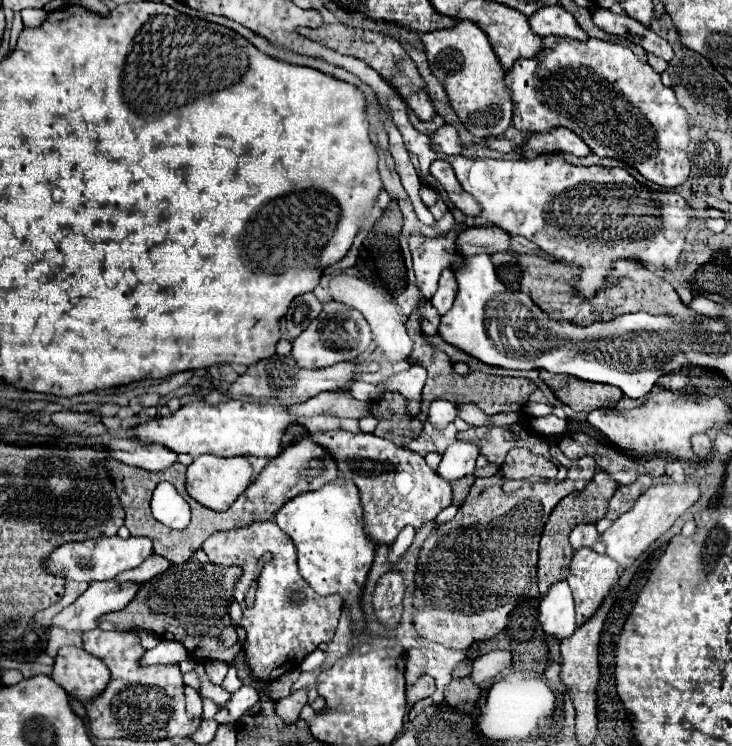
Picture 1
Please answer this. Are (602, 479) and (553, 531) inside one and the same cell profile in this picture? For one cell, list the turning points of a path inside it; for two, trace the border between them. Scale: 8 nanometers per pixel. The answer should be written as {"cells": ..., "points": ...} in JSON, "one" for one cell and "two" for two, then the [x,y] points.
{"cells":"one","points":[[596,492],[577,508]]}

